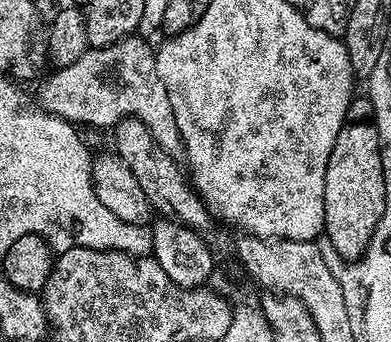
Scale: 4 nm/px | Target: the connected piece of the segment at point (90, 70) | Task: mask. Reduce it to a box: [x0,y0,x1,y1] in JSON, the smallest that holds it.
[37,35,184,159]

